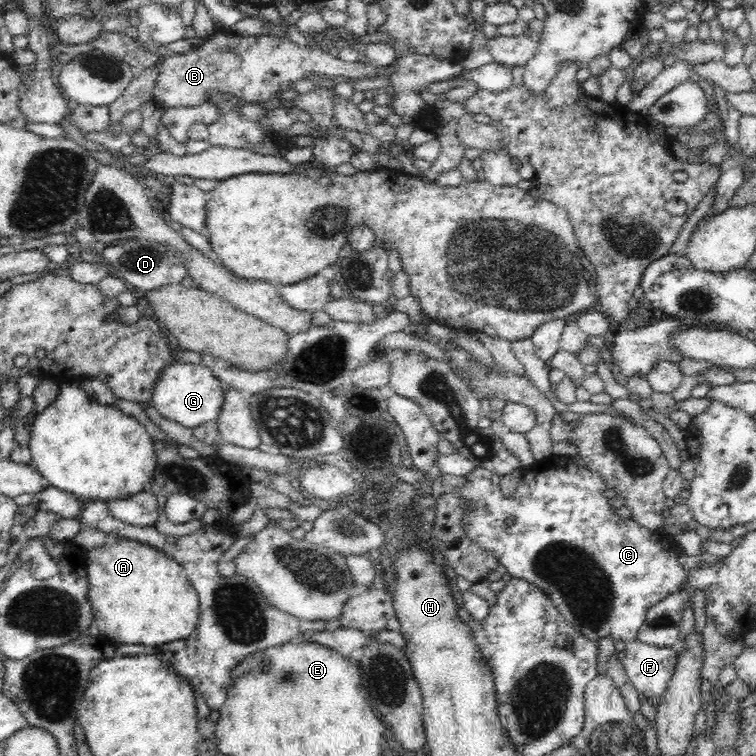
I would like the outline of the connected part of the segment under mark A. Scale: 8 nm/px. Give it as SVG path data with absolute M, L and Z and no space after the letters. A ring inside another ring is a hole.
M109 539L86 553L87 597L100 634L116 644L163 645L185 639L198 622L199 598L186 569L168 553L132 539Z

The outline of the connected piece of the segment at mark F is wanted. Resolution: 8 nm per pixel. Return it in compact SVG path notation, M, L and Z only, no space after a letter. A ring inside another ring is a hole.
M638 640L628 641L625 646L626 655L622 661L630 684L641 694L641 697L650 698L648 702L658 708L662 694L668 688L668 682L676 670L679 650L673 647L658 647L658 645L644 644Z

